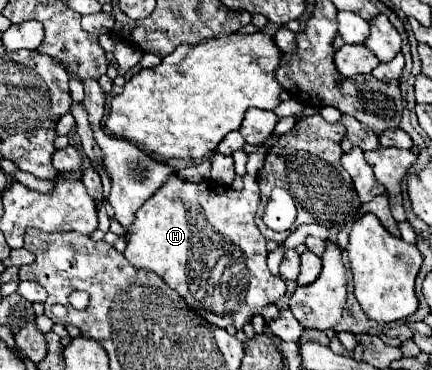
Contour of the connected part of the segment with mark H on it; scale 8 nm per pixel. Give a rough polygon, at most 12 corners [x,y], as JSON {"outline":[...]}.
{"outline":[[171,175],[127,249],[215,327],[285,295],[259,185]]}

